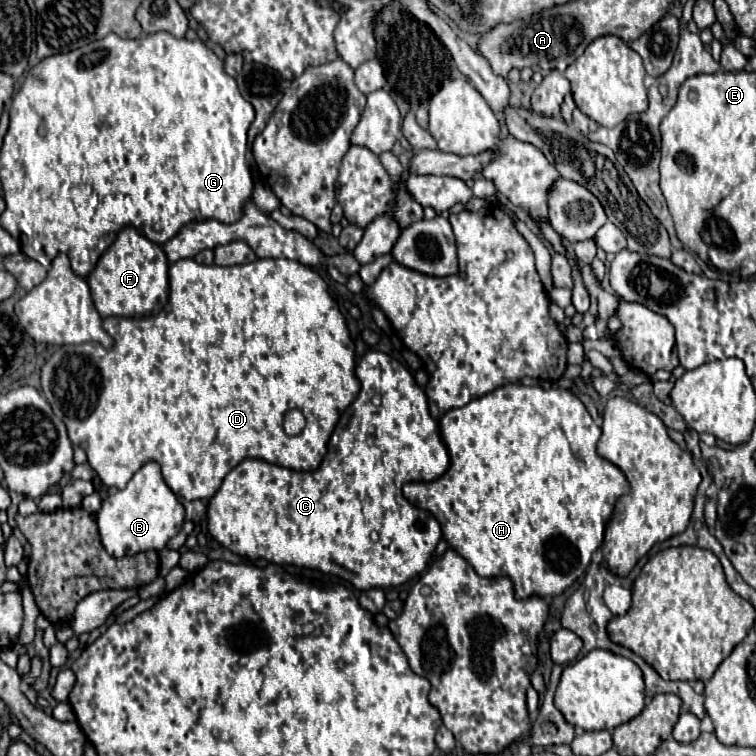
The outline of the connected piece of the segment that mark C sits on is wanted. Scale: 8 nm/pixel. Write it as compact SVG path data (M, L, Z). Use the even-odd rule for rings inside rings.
M370 349L357 364L357 378L361 382L361 392L355 398L355 402L343 412L341 420L337 422L337 426L331 434L331 440L329 440L329 450L327 450L321 466L315 472L295 472L295 470L289 470L289 468L281 468L277 464L247 458L225 476L221 488L209 498L209 504L207 504L207 530L221 546L225 546L231 552L235 552L239 556L245 556L249 560L263 558L263 560L269 560L269 562L275 562L275 564L293 564L293 566L315 568L315 570L321 570L323 574L331 574L331 576L337 576L337 578L349 582L357 590L371 590L371 588L377 588L377 586L379 588L399 586L399 584L405 584L407 580L415 578L417 574L421 574L427 568L427 564L429 564L429 560L435 552L435 546L441 540L441 526L427 512L413 508L405 500L401 488L407 482L431 482L431 480L445 474L445 470L449 466L449 454L447 454L447 448L443 446L443 440L439 436L439 424L437 424L437 420L431 418L431 414L427 410L427 396L415 384L411 372L403 364L393 360L391 356ZM371 532L377 532L379 538L371 540Z

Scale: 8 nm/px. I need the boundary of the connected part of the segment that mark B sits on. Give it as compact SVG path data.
M147 462L145 466L141 466L129 480L127 488L113 490L101 502L101 510L97 512L101 544L115 558L121 558L123 554L137 554L151 548L163 550L169 538L179 534L183 522L185 522L185 508L165 484L157 462Z

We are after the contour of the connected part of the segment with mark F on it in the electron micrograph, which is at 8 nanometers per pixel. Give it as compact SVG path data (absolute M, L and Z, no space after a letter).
M127 226L119 232L117 240L99 258L95 270L87 276L95 308L101 318L107 316L145 316L157 314L169 300L169 260L163 248L135 228Z

